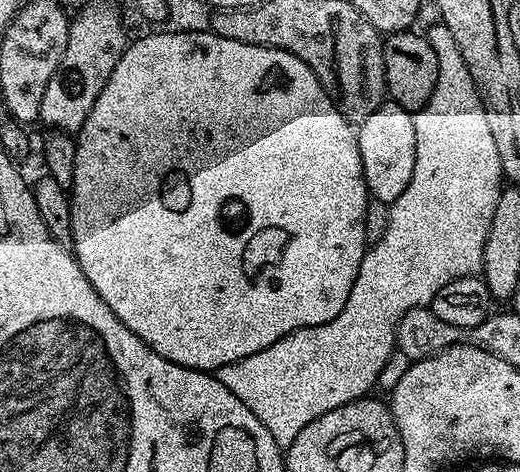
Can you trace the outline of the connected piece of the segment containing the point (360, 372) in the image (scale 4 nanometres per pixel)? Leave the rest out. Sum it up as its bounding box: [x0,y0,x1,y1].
[216,24,504,448]

